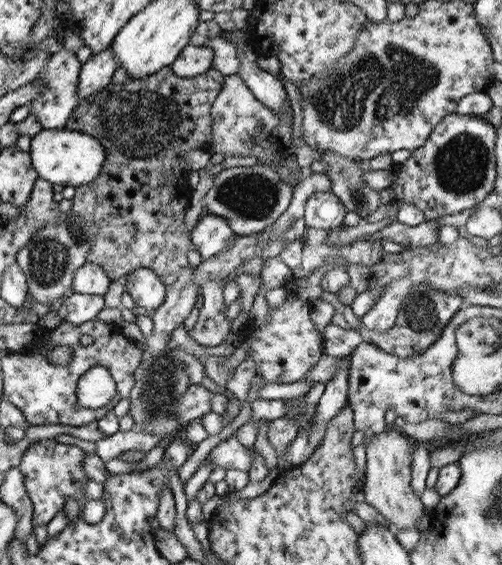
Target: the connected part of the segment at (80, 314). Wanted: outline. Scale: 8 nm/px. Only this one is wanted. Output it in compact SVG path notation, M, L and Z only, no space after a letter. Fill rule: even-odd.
M72 293L63 301L58 315L62 321L78 325L94 320L102 309L105 309L103 297Z

